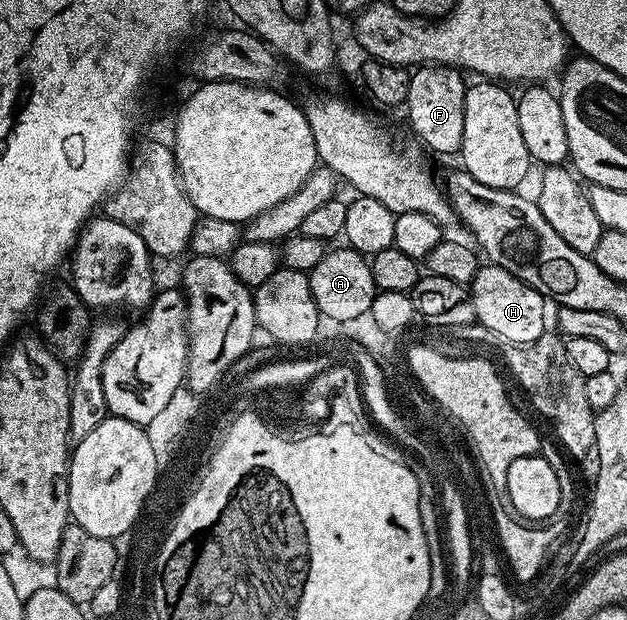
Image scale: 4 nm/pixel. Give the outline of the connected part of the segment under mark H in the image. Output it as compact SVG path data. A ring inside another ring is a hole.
M486 263L474 276L469 286L470 299L474 302L474 316L477 324L494 331L498 339L515 345L530 344L547 332L546 301L531 285L526 285L516 275L493 263Z

